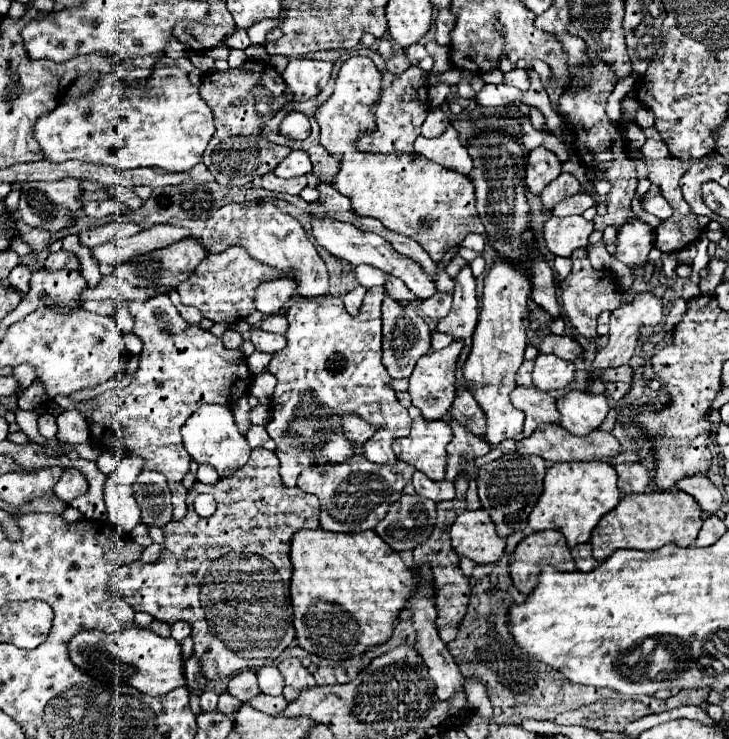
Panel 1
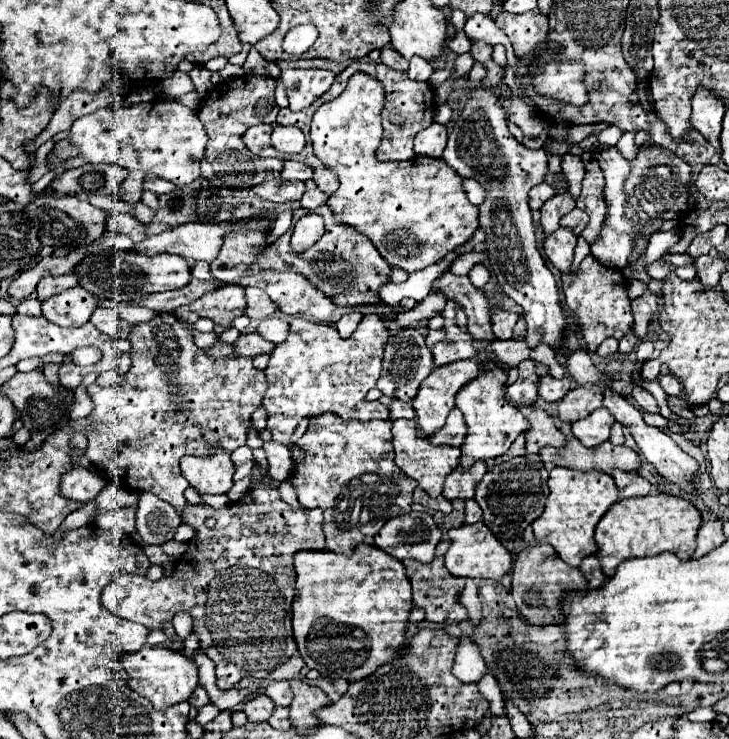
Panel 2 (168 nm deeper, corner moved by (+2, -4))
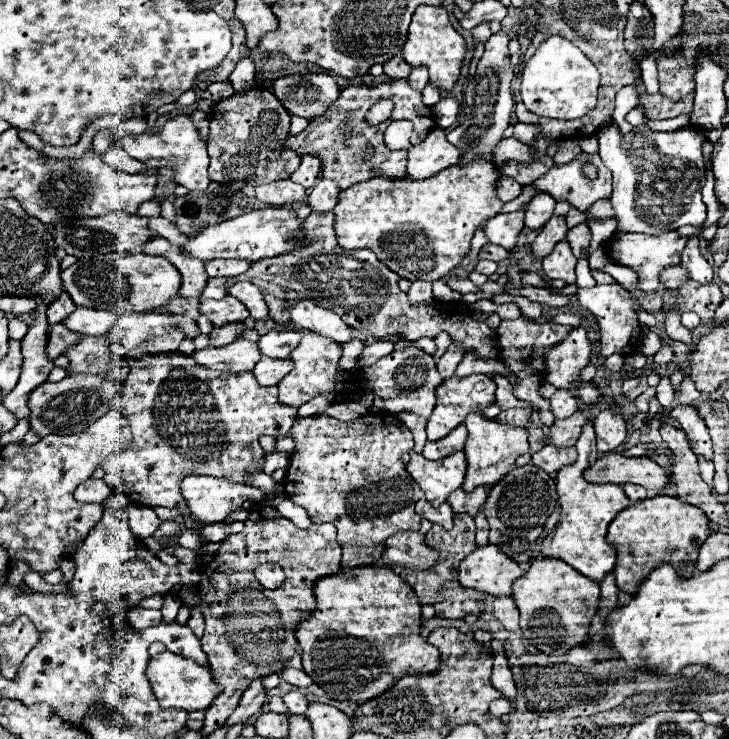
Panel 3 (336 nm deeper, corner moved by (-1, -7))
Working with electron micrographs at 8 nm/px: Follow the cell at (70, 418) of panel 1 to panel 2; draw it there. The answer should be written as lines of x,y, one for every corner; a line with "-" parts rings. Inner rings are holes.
74,467
72,471
68,471
62,477
60,489
62,489
64,497
86,503
86,501
96,499
96,495
104,489
104,485
106,485
106,481
100,473
94,473
94,471
82,469
82,467

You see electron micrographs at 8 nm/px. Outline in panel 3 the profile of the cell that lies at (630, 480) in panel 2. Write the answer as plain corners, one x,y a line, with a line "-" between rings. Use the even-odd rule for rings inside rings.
623,484
623,490
625,494
629,496
631,502
637,502
637,500
643,500
647,498
647,490
643,486
635,486
635,484

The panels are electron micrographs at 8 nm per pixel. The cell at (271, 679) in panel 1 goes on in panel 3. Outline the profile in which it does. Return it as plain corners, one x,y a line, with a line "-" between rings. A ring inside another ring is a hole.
289,692
283,696
283,702
291,714
303,714
307,710
307,698
301,692

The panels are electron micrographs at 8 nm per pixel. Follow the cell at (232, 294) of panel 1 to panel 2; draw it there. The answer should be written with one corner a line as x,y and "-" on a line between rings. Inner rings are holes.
224,285
212,293
206,293
198,301
190,305
194,313
200,317
212,319
216,325
230,327
234,317
244,315
246,299
244,299
244,287
240,285

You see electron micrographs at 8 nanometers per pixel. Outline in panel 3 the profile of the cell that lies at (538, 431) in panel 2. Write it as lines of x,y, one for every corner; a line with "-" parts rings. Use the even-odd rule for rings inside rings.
545,444
537,454
533,454
533,464
549,474
555,474
561,466
573,464
575,458
577,458
577,450
573,446
557,448
553,444

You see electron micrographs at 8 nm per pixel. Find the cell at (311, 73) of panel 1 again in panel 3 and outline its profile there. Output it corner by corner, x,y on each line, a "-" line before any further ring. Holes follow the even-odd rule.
295,74
273,82
273,92
281,104
295,116
315,118
325,112
339,96
339,84
331,74

